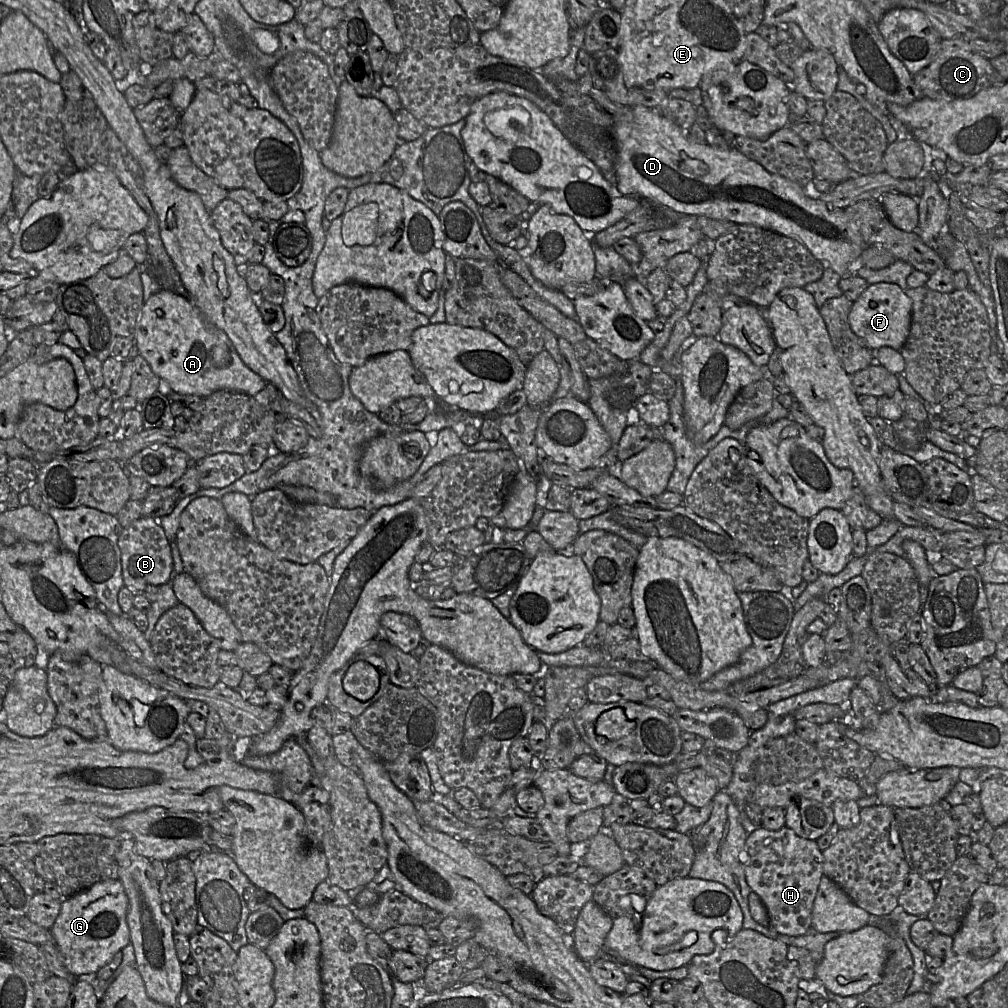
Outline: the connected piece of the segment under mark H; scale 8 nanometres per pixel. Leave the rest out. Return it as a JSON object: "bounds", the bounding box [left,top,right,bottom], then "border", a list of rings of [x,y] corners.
{"bounds":[742,826,824,935],"border":[[[787,826],[779,830],[759,827],[748,834],[742,862],[747,883],[764,903],[770,925],[783,935],[804,935],[811,927],[814,901],[824,876],[824,858],[817,842],[798,836]]]}

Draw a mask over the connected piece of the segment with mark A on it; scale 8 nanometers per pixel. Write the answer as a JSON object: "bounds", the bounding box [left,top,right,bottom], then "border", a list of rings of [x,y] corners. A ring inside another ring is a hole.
{"bounds":[134,288,267,397],"border":[[[162,288],[144,303],[136,325],[134,341],[139,354],[149,363],[162,384],[181,394],[207,397],[218,390],[228,390],[255,395],[267,383],[245,365],[226,333],[211,323],[187,295],[180,295],[170,289]]]}

